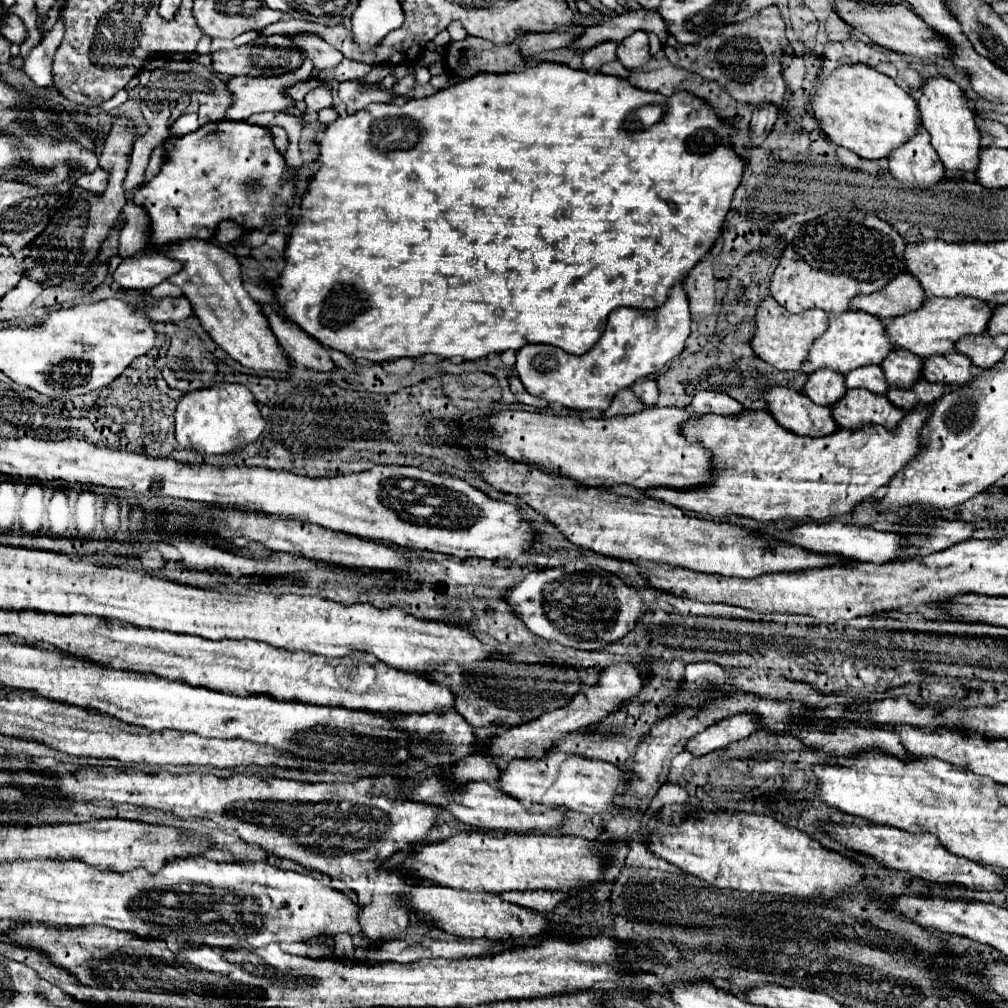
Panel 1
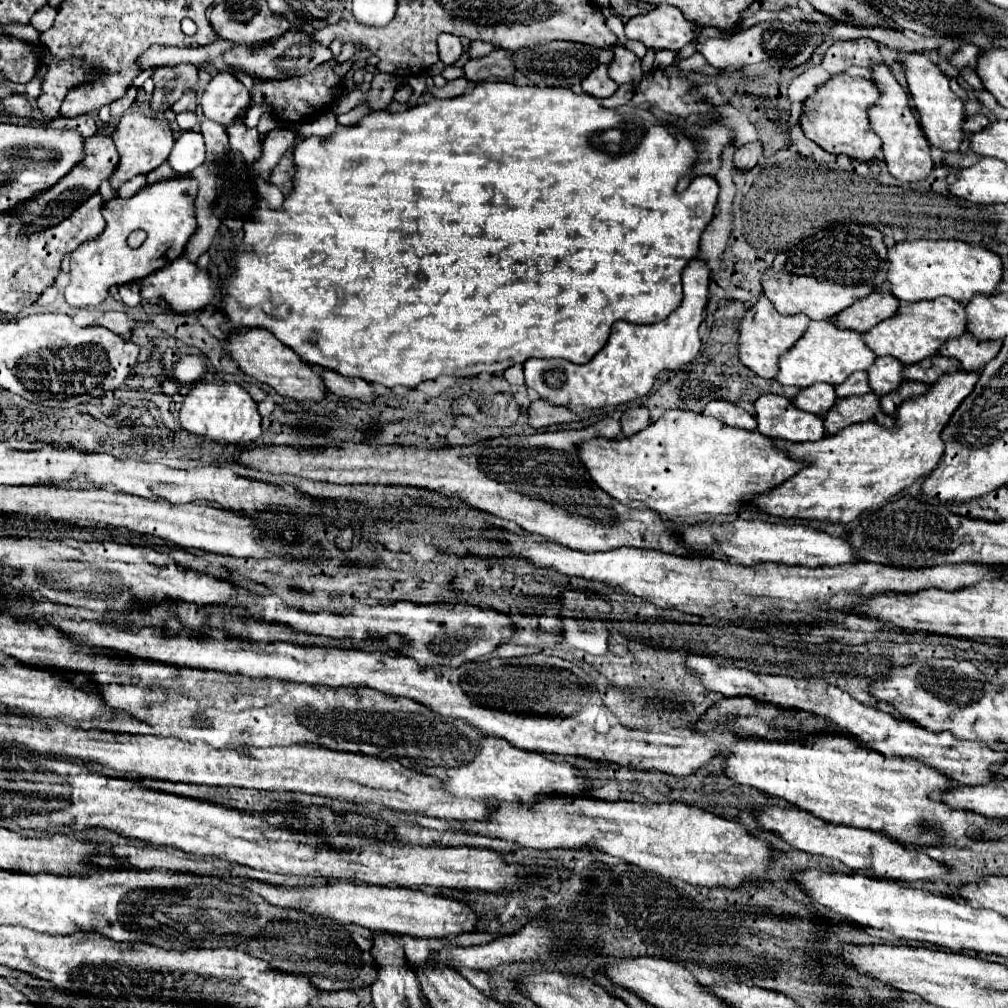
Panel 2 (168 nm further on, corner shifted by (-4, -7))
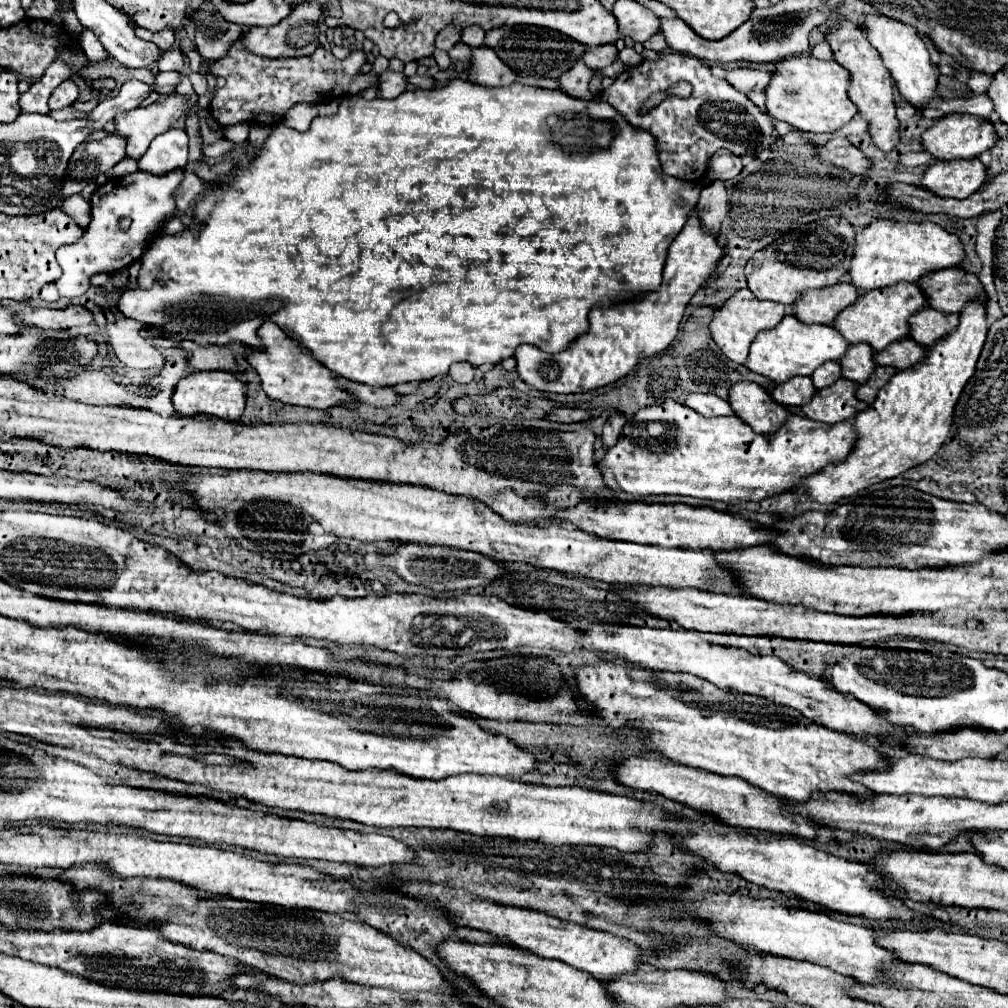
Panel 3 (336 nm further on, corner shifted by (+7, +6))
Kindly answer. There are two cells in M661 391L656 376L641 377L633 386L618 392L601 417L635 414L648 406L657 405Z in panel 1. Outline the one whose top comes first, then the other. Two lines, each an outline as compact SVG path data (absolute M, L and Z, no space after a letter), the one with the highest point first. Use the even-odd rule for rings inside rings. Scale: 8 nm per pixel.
M656 376L641 377L637 382L634 382L631 388L639 401L644 402L647 406L657 405L661 391Z
M628 387L616 394L609 408L604 410L604 412L601 412L601 417L608 418L612 416L635 414L636 412L641 412L642 409L646 409L647 407L647 404L639 401L639 398L634 395L632 388Z

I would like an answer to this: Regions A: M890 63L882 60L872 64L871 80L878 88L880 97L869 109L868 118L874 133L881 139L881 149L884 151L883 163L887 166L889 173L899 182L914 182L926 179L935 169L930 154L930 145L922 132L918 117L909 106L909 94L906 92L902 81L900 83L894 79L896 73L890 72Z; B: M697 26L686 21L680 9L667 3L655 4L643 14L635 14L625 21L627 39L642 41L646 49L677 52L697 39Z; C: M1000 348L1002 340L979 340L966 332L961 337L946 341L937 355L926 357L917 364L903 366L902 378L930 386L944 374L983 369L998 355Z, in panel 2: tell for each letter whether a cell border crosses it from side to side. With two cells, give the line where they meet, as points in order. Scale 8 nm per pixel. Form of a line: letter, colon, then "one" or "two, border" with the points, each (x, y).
A: one
B: one
C: two, border (938, 354), (954, 358), (959, 362), (961, 369)

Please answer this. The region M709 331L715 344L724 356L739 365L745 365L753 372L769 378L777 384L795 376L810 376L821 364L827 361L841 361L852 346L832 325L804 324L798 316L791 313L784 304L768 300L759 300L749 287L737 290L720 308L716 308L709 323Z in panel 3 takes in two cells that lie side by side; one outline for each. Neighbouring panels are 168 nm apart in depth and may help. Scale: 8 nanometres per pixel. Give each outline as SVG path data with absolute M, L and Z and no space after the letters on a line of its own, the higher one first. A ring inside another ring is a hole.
M745 287L737 290L720 308L716 308L713 319L709 323L709 331L715 340L715 344L727 359L744 365L749 357L751 344L756 340L759 332L774 330L788 312L790 312L790 308L785 307L784 304L759 300L753 292L750 292L749 287Z
M788 312L774 330L759 332L750 347L746 368L769 378L777 384L795 376L810 376L827 361L841 361L852 346L832 325L804 324L798 316Z

